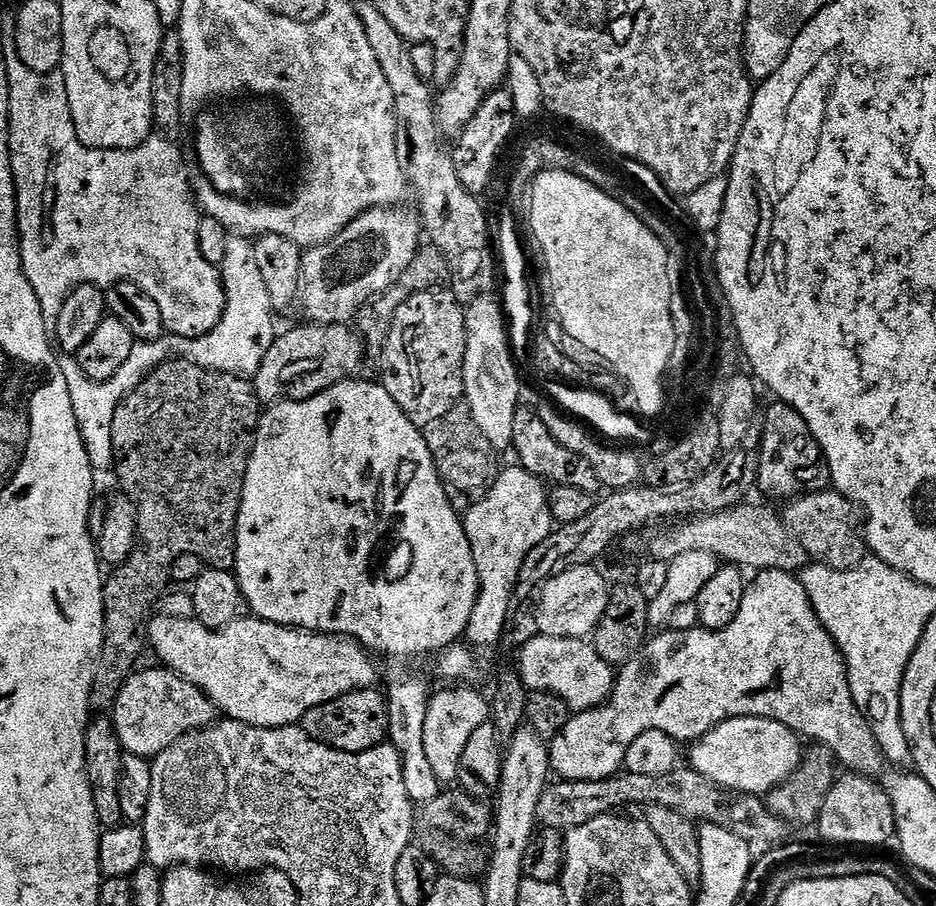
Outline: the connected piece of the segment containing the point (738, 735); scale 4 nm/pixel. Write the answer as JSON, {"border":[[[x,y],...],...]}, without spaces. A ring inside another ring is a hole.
{"border":[[[739,716],[714,726],[691,745],[691,767],[710,782],[734,792],[767,794],[793,776],[805,755],[801,737],[790,726],[765,716]]]}

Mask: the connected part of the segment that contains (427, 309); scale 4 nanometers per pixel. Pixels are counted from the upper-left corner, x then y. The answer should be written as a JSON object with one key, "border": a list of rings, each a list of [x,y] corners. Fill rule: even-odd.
{"border":[[[450,290],[415,292],[394,318],[389,342],[385,346],[384,360],[379,371],[384,372],[385,390],[398,402],[398,406],[417,425],[423,426],[442,418],[464,400],[464,359],[466,358],[465,305]]]}

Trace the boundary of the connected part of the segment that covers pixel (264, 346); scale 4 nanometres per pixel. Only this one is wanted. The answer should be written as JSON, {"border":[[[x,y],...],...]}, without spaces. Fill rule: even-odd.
{"border":[[[229,235],[226,257],[218,266],[228,299],[218,326],[214,326],[210,334],[199,336],[196,340],[171,334],[161,336],[156,347],[165,352],[165,357],[187,358],[210,370],[229,372],[245,378],[255,377],[262,366],[262,358],[266,358],[266,350],[270,350],[278,335],[278,316],[270,302],[270,294],[266,291],[266,282],[262,278],[262,269],[258,267],[255,249],[256,245],[249,237]]]}

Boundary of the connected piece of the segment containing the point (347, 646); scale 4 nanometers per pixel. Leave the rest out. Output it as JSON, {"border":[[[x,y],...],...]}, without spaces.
{"border":[[[156,614],[148,625],[148,640],[151,651],[153,648],[160,655],[159,663],[201,688],[227,719],[259,728],[299,725],[314,706],[377,683],[377,657],[359,640],[303,628],[288,628],[285,624],[272,624],[259,618],[241,618],[225,628],[211,628],[195,618]]]}

